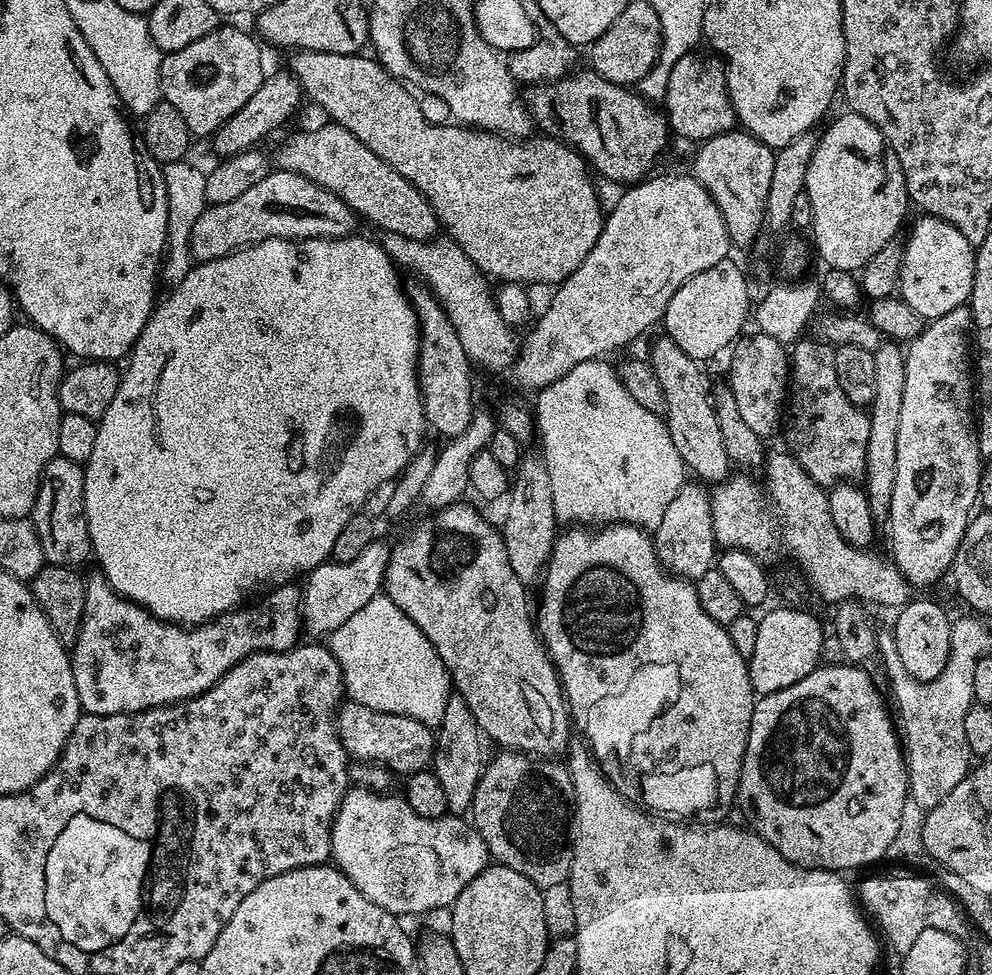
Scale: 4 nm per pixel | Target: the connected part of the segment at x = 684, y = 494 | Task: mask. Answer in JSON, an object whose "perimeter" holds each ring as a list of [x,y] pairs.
{"perimeter":[[[686,482],[680,487],[678,494],[674,494],[674,502],[666,506],[662,522],[658,522],[654,529],[654,543],[661,564],[673,576],[694,582],[702,578],[706,570],[714,567],[718,560],[718,545],[714,534],[712,497],[703,483]]]}

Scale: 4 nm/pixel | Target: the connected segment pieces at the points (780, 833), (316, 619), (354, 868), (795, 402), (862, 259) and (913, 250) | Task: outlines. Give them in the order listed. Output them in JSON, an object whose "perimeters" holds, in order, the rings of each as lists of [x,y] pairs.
{"perimeters":[[[[839,662],[839,663],[840,663],[840,664],[828,664],[828,665],[826,665],[826,664],[827,664],[827,663],[825,663],[825,664],[824,664],[824,665],[823,665],[823,666],[818,666],[818,667],[816,667],[816,669],[815,669],[815,670],[814,670],[814,671],[813,671],[813,672],[811,672],[811,673],[810,673],[810,674],[806,674],[806,678],[802,678],[802,682],[794,682],[794,686],[786,686],[786,690],[778,690],[778,691],[777,691],[777,692],[775,692],[775,693],[774,693],[774,694],[770,694],[770,695],[769,695],[769,696],[762,696],[762,697],[759,697],[759,699],[757,699],[757,702],[756,702],[756,705],[755,705],[755,706],[754,706],[754,710],[753,710],[753,711],[752,711],[752,721],[751,721],[751,722],[750,722],[750,734],[749,734],[749,735],[748,735],[748,745],[747,745],[747,746],[746,746],[746,754],[745,754],[745,755],[744,755],[744,761],[743,761],[743,762],[742,762],[742,770],[741,770],[741,771],[740,771],[740,787],[739,787],[739,789],[738,789],[738,796],[739,796],[739,799],[740,799],[740,800],[741,800],[741,801],[742,801],[742,800],[743,800],[743,799],[744,799],[744,800],[749,800],[749,802],[750,802],[750,803],[752,803],[752,824],[753,824],[753,825],[752,825],[752,824],[751,824],[751,827],[752,827],[752,828],[753,828],[753,829],[754,829],[754,831],[755,831],[755,833],[756,833],[756,835],[757,835],[757,836],[761,836],[761,837],[762,837],[762,839],[764,839],[764,840],[765,840],[765,841],[766,841],[766,842],[770,842],[770,846],[774,846],[774,850],[778,850],[778,854],[782,854],[782,858],[786,858],[786,859],[787,859],[787,860],[789,860],[789,861],[790,861],[790,863],[791,863],[791,864],[798,864],[798,865],[800,865],[800,867],[801,867],[801,868],[827,868],[827,869],[829,869],[829,870],[845,870],[845,869],[844,869],[844,868],[860,868],[860,867],[862,867],[862,866],[863,866],[863,864],[872,864],[872,863],[874,863],[874,862],[875,862],[875,860],[881,860],[881,861],[883,861],[883,860],[884,860],[884,859],[885,859],[885,857],[886,857],[886,854],[887,854],[887,847],[888,847],[888,846],[890,846],[890,842],[892,842],[892,841],[893,841],[893,839],[894,839],[894,836],[895,836],[895,834],[897,834],[897,833],[898,833],[898,826],[899,826],[899,818],[901,818],[901,817],[902,817],[902,808],[903,808],[903,804],[904,804],[904,803],[905,803],[905,802],[906,802],[906,801],[908,801],[908,799],[910,799],[910,797],[909,797],[909,795],[908,795],[908,765],[907,765],[907,763],[906,763],[906,752],[905,752],[905,749],[904,749],[904,748],[903,748],[903,747],[902,747],[902,740],[901,740],[901,737],[900,737],[900,736],[899,736],[899,735],[898,735],[898,728],[897,728],[897,725],[896,725],[896,724],[895,724],[895,723],[894,723],[894,716],[893,716],[893,713],[892,713],[892,712],[891,712],[891,711],[890,711],[890,708],[889,708],[889,712],[890,712],[890,713],[888,713],[888,708],[887,708],[887,706],[886,706],[886,705],[884,705],[884,700],[883,700],[883,698],[882,698],[882,697],[880,697],[880,692],[879,692],[879,690],[878,690],[878,689],[876,689],[876,684],[875,684],[875,682],[874,682],[874,681],[872,681],[872,680],[871,680],[871,678],[870,678],[870,677],[868,677],[868,672],[867,672],[867,671],[868,671],[868,670],[869,670],[869,669],[868,669],[868,668],[867,668],[867,667],[864,667],[864,666],[857,666],[857,665],[855,665],[855,664],[850,664],[850,663],[847,663],[847,662]]],[[[377,538],[370,546],[366,546],[366,550],[362,550],[362,554],[358,554],[358,558],[350,562],[325,562],[307,573],[300,598],[303,631],[307,635],[309,632],[312,638],[327,637],[338,626],[342,626],[346,618],[362,610],[370,598],[381,595],[389,551],[389,545],[384,545],[383,539]]],[[[349,787],[342,798],[332,823],[332,855],[335,867],[358,886],[370,902],[378,902],[382,910],[396,913],[397,917],[412,916],[415,912],[447,909],[456,903],[458,894],[490,863],[488,847],[467,819],[456,814],[442,818],[422,818],[414,814],[403,795],[374,792],[368,788]]],[[[801,338],[790,348],[790,391],[786,401],[786,419],[782,437],[787,451],[822,486],[856,482],[867,466],[867,443],[870,442],[870,418],[861,405],[846,398],[838,386],[834,370],[836,348],[815,338]]],[[[844,110],[844,113],[824,133],[822,131],[819,133],[816,141],[816,149],[810,158],[810,166],[806,170],[806,182],[804,183],[803,192],[810,198],[810,210],[814,210],[814,222],[810,229],[810,235],[816,239],[816,248],[814,244],[815,255],[817,252],[825,260],[825,265],[828,268],[837,268],[838,270],[846,270],[851,273],[855,273],[857,270],[863,268],[866,262],[870,262],[870,258],[874,258],[874,254],[878,254],[878,250],[882,250],[882,246],[886,246],[886,242],[897,239],[898,233],[896,231],[899,230],[900,223],[903,222],[908,208],[910,209],[906,182],[902,174],[902,166],[898,166],[898,158],[894,154],[894,150],[888,148],[888,144],[882,138],[882,134],[871,122],[851,110]]],[[[927,214],[919,218],[921,220],[913,226],[908,240],[903,241],[904,257],[898,295],[910,306],[910,310],[918,310],[925,321],[930,321],[969,303],[974,286],[976,248],[966,242],[966,238],[962,238],[950,222]]]]}

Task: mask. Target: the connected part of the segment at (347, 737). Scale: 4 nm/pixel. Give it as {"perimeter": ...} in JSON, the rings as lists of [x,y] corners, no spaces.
{"perimeter":[[[344,702],[337,711],[335,722],[342,746],[353,761],[379,764],[393,774],[422,772],[432,763],[432,754],[436,750],[433,729],[414,718],[386,714],[370,710],[370,706]]]}

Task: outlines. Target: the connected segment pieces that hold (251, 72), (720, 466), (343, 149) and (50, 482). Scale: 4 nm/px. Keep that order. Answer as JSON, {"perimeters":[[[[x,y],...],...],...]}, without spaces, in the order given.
{"perimeters":[[[[221,26],[210,34],[198,38],[198,42],[190,42],[190,46],[182,46],[182,50],[169,52],[161,59],[160,90],[163,103],[174,106],[174,110],[182,114],[188,131],[193,137],[211,137],[212,133],[218,131],[231,116],[238,114],[238,110],[242,110],[242,106],[250,102],[254,90],[262,86],[266,69],[264,69],[264,60],[260,57],[259,46],[261,45],[257,37],[251,31],[249,32],[243,32],[240,28]]],[[[660,334],[652,344],[650,363],[666,394],[668,433],[685,469],[704,482],[727,480],[730,461],[726,446],[722,446],[722,429],[718,426],[714,403],[714,384],[708,381],[707,374],[700,369],[703,368],[701,361],[690,358],[690,354],[686,354],[686,350],[682,350],[682,346],[678,346],[678,342],[671,340],[667,334]]],[[[324,122],[321,128],[294,133],[285,144],[277,146],[274,164],[281,172],[297,172],[302,178],[330,190],[330,194],[342,198],[342,202],[346,202],[346,206],[350,206],[357,217],[364,219],[365,216],[370,223],[377,224],[381,233],[393,232],[405,240],[431,240],[437,235],[438,221],[430,202],[426,202],[423,194],[413,184],[406,182],[406,178],[394,170],[394,166],[378,158],[374,150],[358,142],[358,138],[354,138],[354,134],[350,134],[350,130],[340,124]]],[[[59,454],[50,461],[40,479],[30,519],[42,542],[42,554],[47,563],[79,569],[80,564],[90,560],[92,543],[86,526],[84,470],[81,465]]]]}

